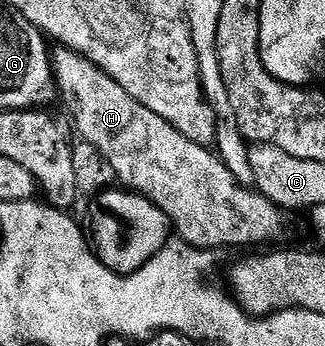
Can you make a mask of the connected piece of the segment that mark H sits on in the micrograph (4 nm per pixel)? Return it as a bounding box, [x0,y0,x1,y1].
[50,48,289,252]

